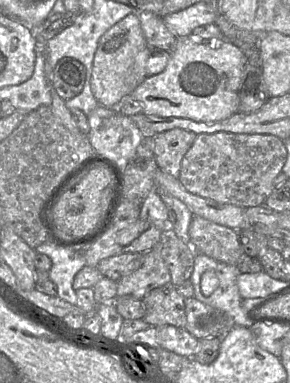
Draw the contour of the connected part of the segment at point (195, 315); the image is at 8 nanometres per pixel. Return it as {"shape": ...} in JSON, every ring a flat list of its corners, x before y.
{"shape":[[194,297,185,299,185,329,198,340,222,338,236,325,224,311,202,303]]}

